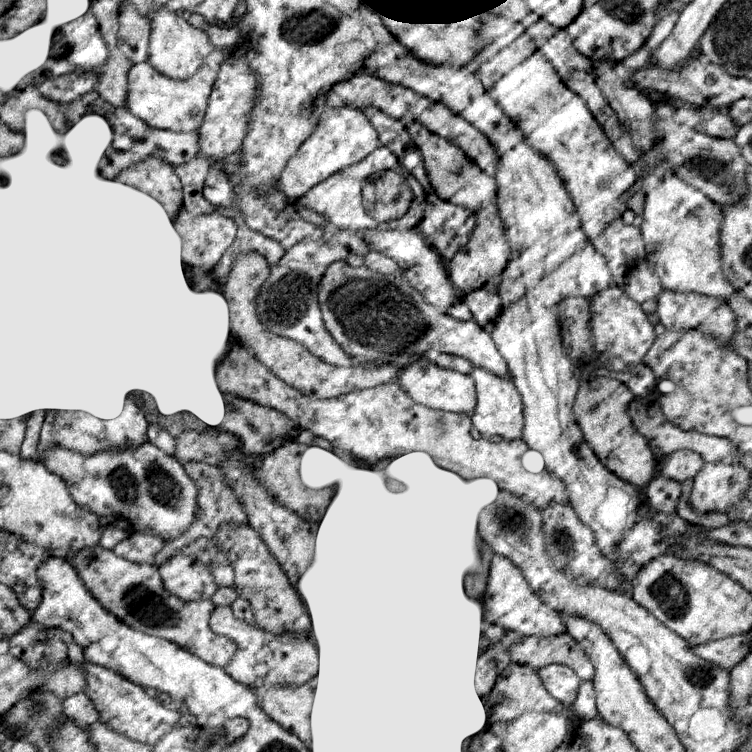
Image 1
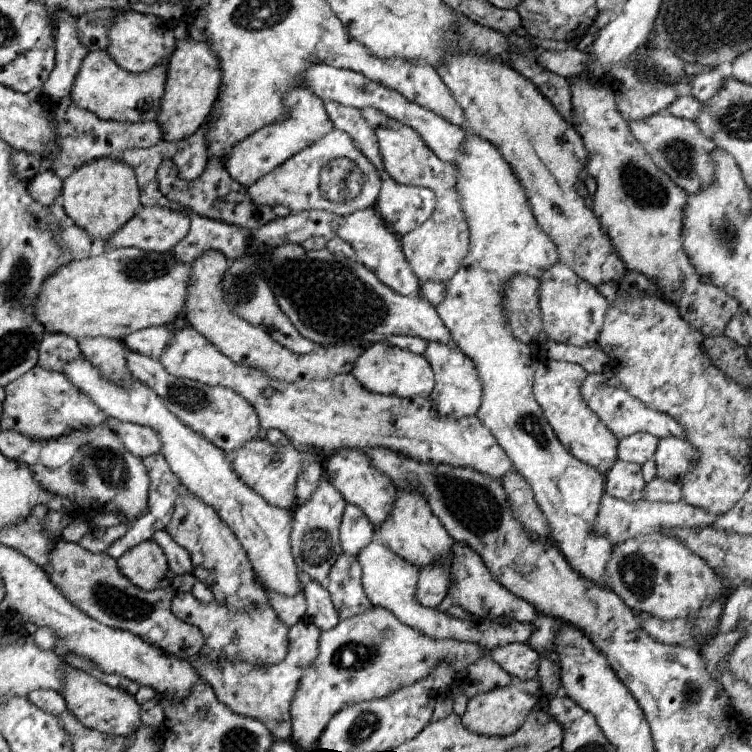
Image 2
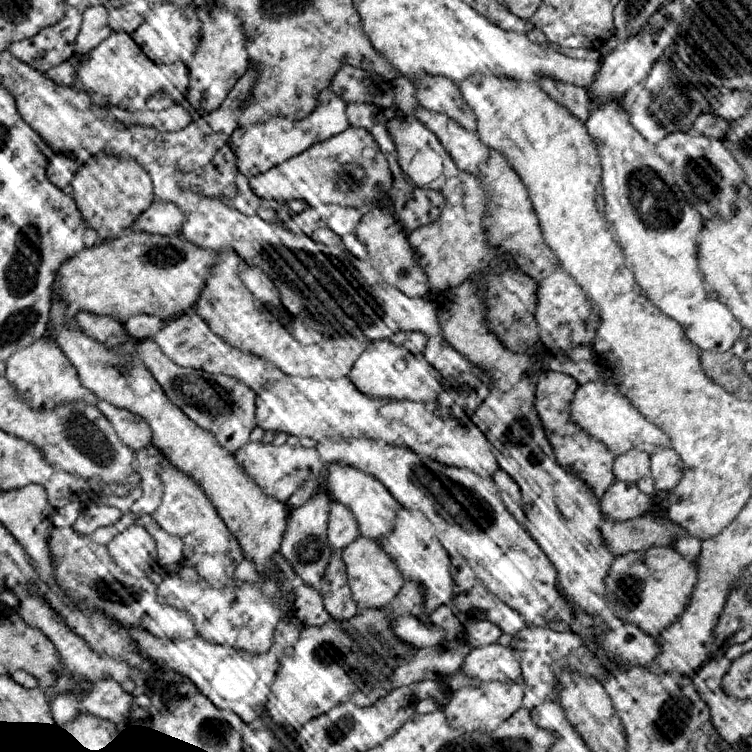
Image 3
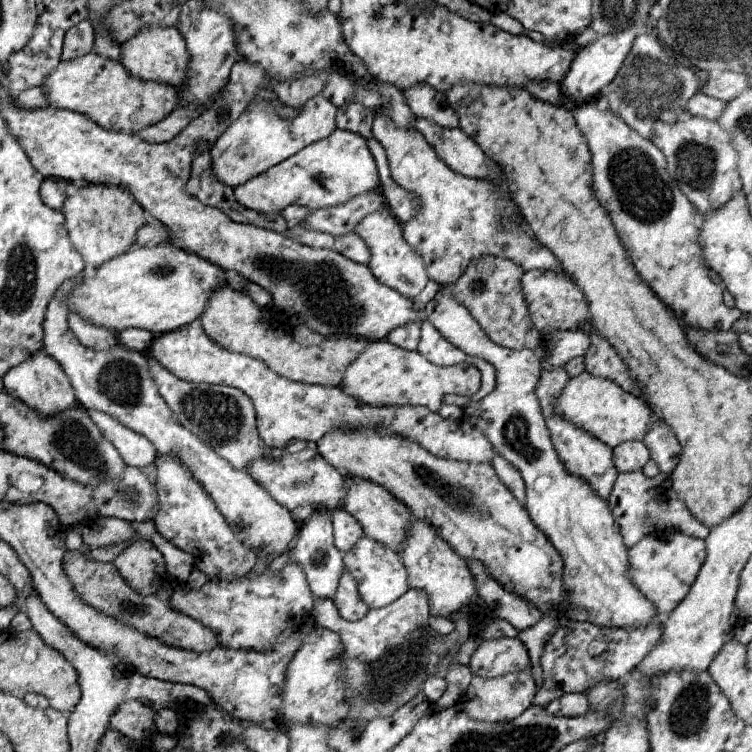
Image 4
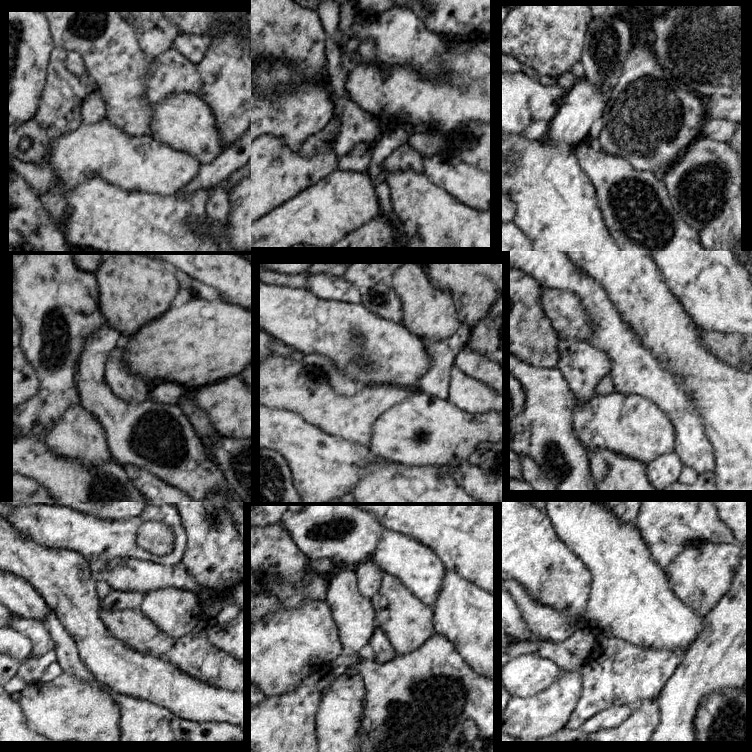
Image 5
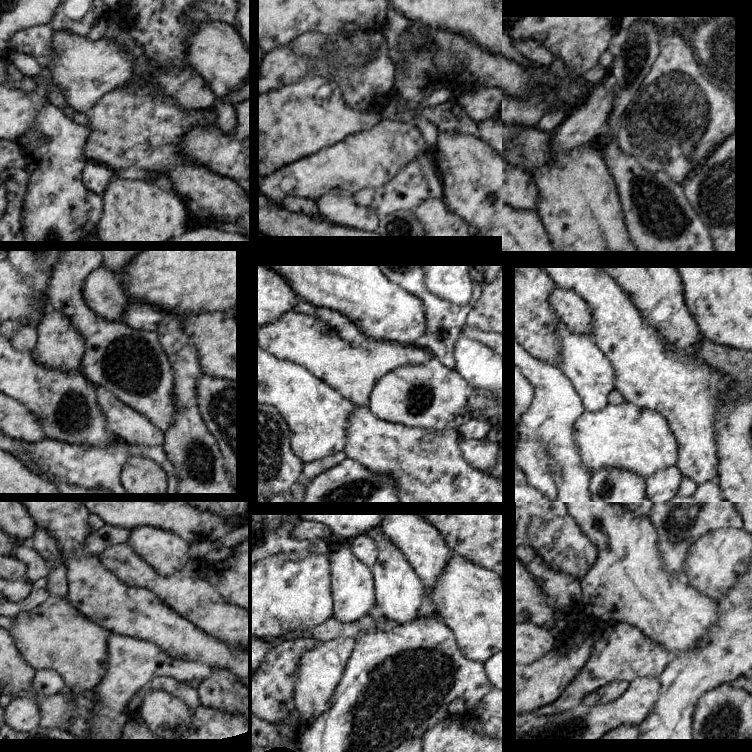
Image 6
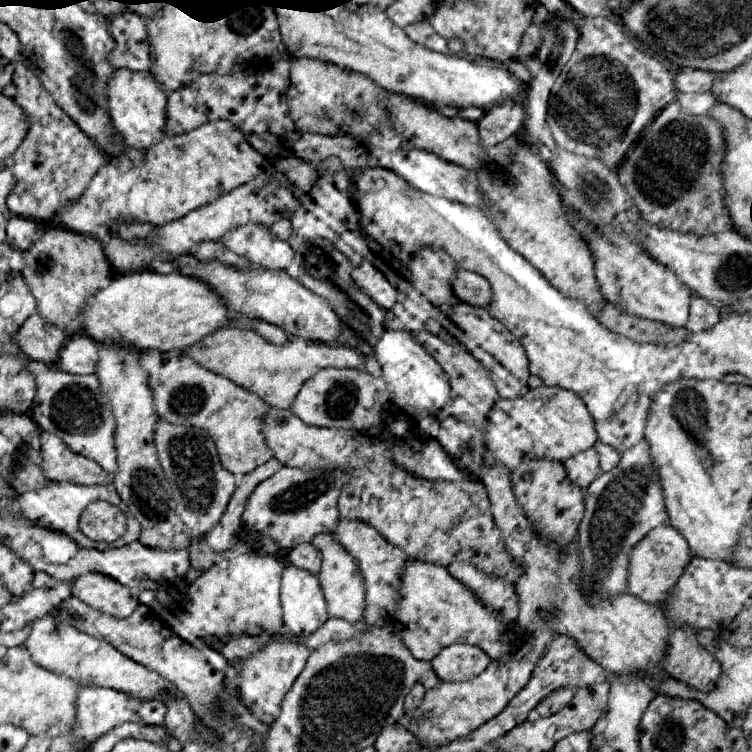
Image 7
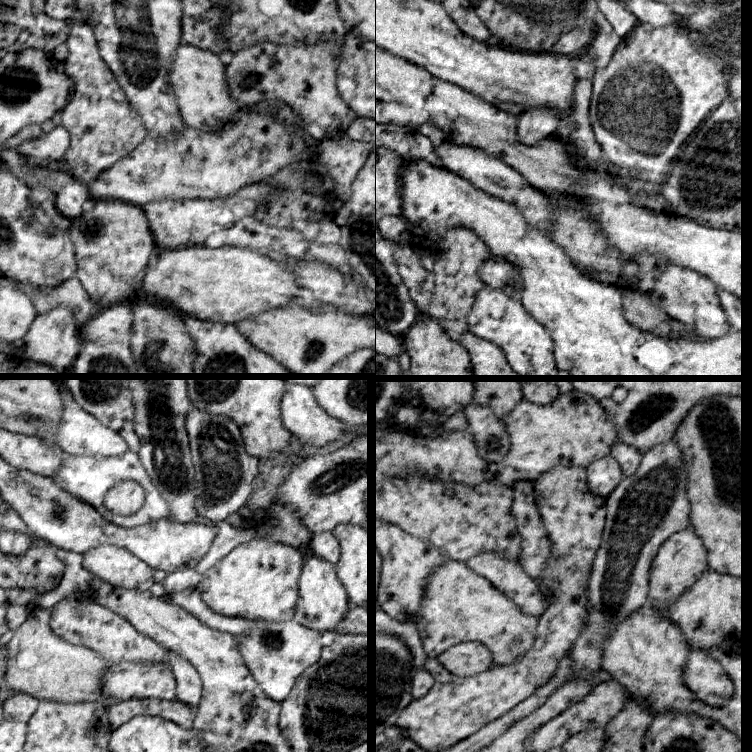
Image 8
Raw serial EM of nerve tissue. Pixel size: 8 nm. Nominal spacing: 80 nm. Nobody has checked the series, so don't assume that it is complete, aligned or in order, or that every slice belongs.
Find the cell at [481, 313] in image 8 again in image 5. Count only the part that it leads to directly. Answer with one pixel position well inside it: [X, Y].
[583, 365]

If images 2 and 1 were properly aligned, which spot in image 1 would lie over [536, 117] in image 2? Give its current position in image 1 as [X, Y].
[583, 136]

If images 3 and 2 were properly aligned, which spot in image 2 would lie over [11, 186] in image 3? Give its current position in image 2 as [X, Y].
[0, 208]

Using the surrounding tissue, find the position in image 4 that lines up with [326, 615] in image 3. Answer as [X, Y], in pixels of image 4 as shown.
[339, 619]

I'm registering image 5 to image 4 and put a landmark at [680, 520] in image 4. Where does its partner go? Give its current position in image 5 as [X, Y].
[708, 527]

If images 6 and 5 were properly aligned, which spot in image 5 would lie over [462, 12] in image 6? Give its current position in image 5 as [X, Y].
[407, 59]

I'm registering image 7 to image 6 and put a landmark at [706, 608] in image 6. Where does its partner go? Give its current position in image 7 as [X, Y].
[643, 613]

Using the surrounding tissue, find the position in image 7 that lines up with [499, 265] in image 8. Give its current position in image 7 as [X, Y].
[465, 275]

